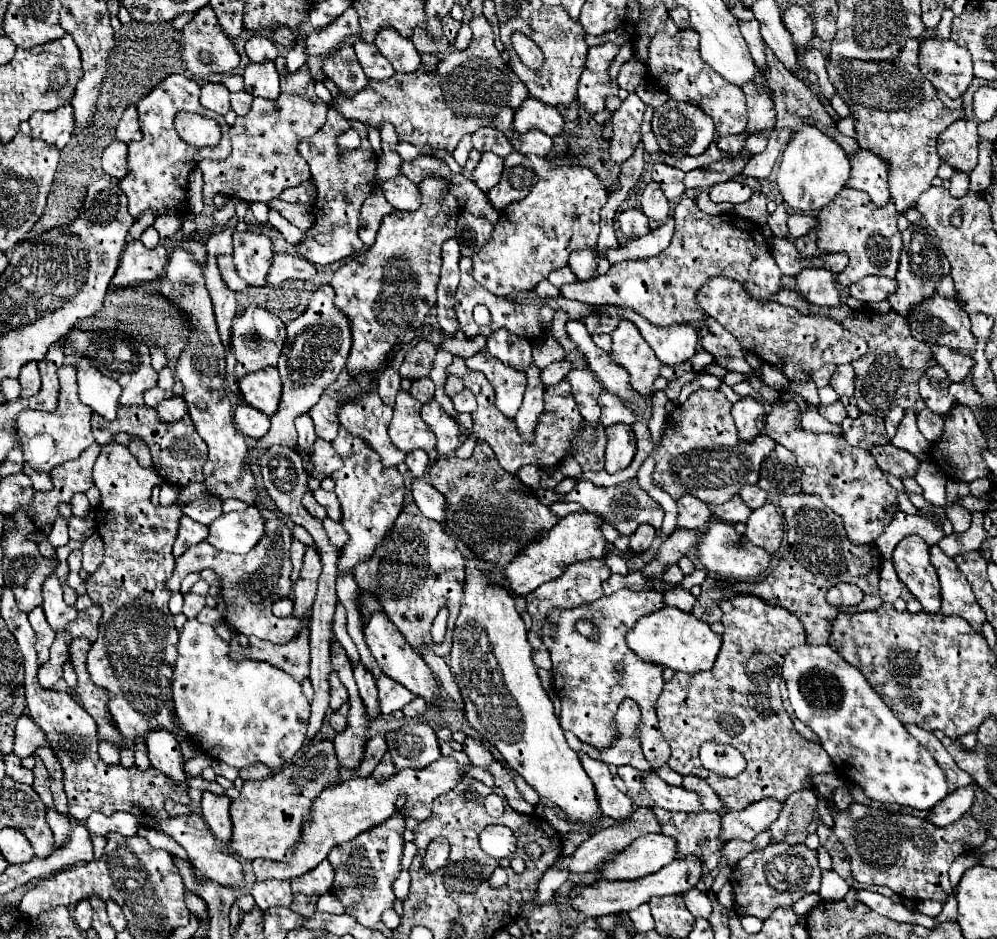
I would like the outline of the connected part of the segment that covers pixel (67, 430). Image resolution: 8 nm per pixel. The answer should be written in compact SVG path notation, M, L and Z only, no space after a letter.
M63 365L59 371L59 381L61 381L61 395L59 395L59 405L55 413L43 413L43 411L21 411L17 419L17 429L19 429L19 441L21 441L21 451L25 457L25 463L29 463L35 471L45 471L49 473L53 467L77 459L91 443L95 443L93 433L91 433L91 415L93 411L79 401L77 393L77 367L73 365Z

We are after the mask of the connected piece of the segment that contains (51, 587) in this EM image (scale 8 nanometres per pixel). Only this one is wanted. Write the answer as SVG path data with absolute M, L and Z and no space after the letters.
M51 575L43 583L43 611L45 611L45 617L47 617L49 625L57 633L63 633L67 629L67 625L77 619L79 611L73 605L67 605L63 601L61 583L55 575Z

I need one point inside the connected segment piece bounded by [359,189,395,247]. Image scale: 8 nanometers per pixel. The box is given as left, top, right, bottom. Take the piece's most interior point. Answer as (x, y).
(375, 208)

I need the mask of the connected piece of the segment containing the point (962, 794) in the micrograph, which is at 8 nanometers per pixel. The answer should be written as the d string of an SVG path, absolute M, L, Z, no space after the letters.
M977 783L965 785L961 789L957 789L955 793L949 793L941 803L937 803L931 811L931 815L927 817L931 823L935 825L949 825L955 819L959 819L961 815L965 815L969 811L969 807L973 805L973 789L977 789Z

